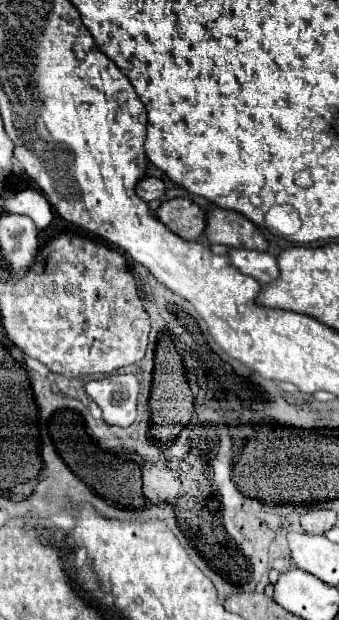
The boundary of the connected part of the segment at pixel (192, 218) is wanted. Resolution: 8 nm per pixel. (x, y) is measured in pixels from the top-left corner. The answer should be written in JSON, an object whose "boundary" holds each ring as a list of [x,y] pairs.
{"boundary":[[[171,199],[171,201],[165,201],[159,207],[157,217],[173,233],[177,233],[181,239],[187,239],[187,241],[199,241],[201,233],[207,227],[205,211],[197,203],[193,203],[191,199]]]}

